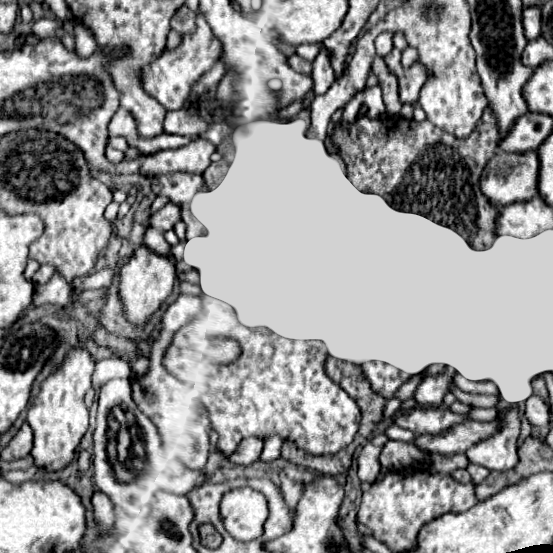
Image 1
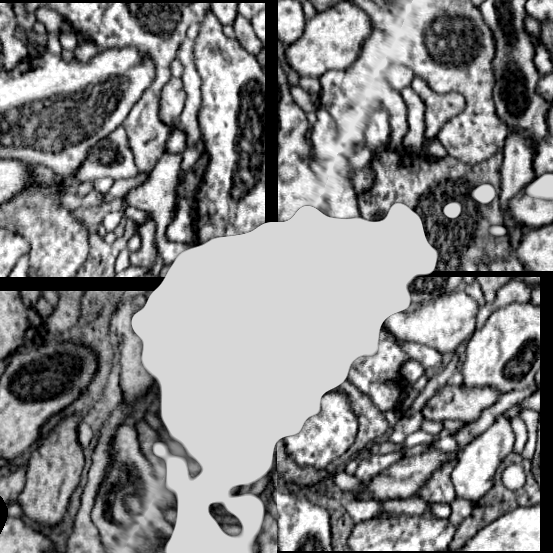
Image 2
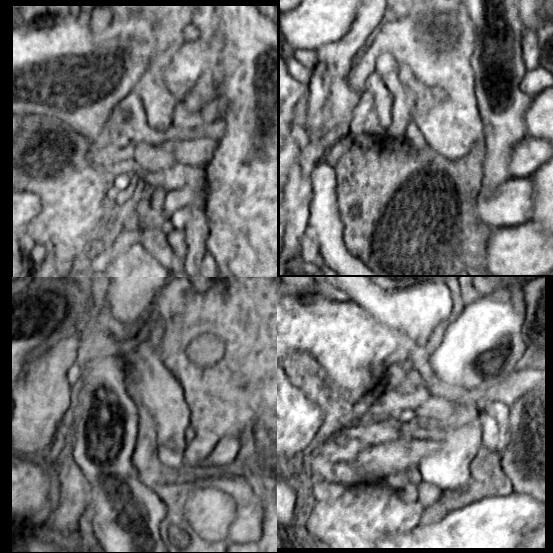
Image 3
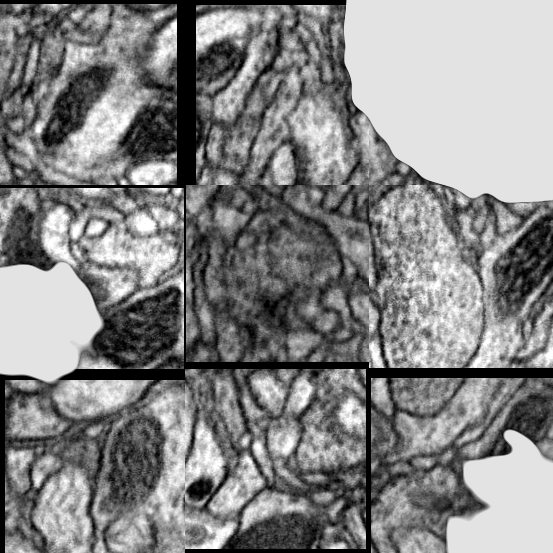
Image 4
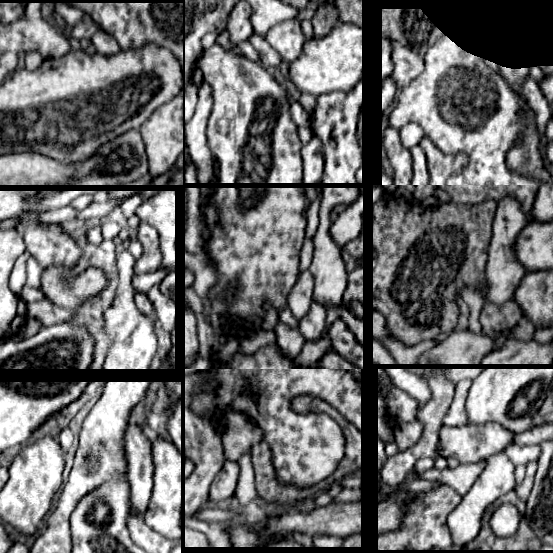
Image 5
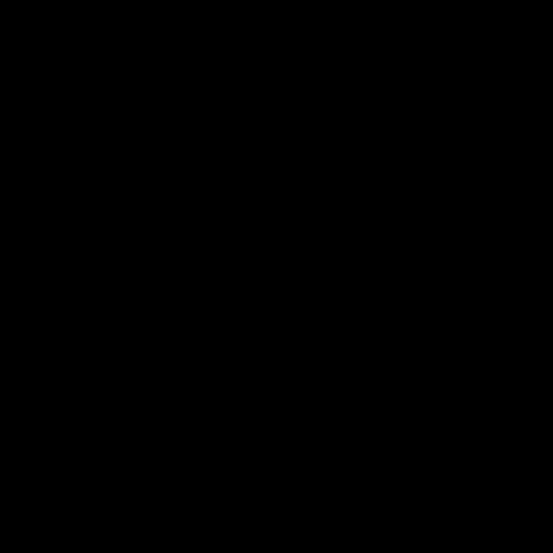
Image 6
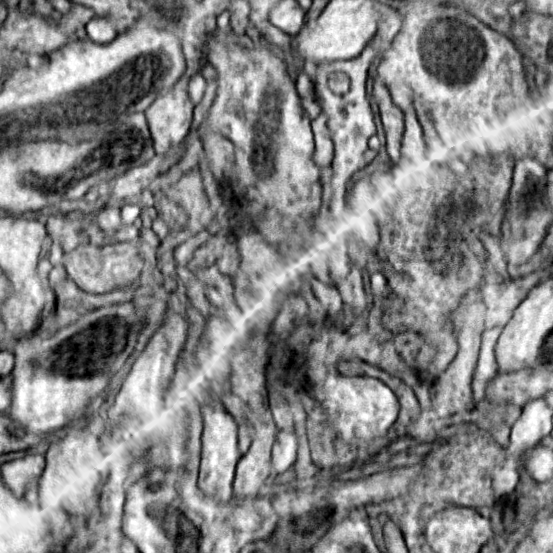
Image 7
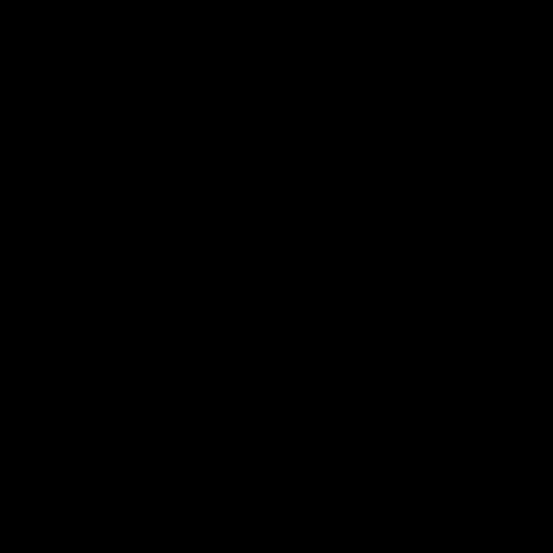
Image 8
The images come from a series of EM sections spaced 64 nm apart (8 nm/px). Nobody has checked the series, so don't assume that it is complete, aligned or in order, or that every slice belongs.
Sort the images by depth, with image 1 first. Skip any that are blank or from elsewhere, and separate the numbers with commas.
1, 3, 2, 5, 7, 4

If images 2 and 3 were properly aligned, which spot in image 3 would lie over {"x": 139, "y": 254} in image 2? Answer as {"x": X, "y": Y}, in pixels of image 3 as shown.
{"x": 148, "y": 216}

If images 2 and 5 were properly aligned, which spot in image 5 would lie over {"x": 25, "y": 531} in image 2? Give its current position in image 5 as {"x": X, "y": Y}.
{"x": 3, "y": 527}

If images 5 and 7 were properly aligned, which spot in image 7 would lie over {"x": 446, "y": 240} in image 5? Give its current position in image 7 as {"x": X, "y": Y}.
{"x": 467, "y": 194}

